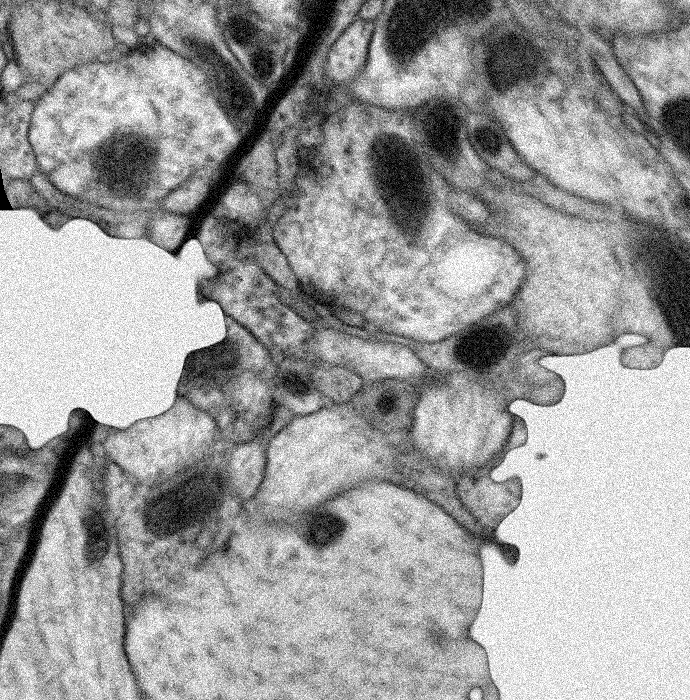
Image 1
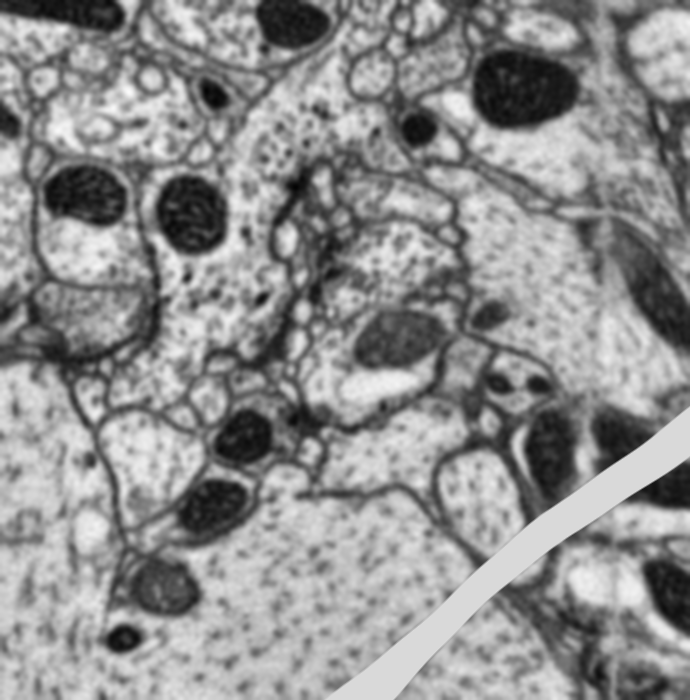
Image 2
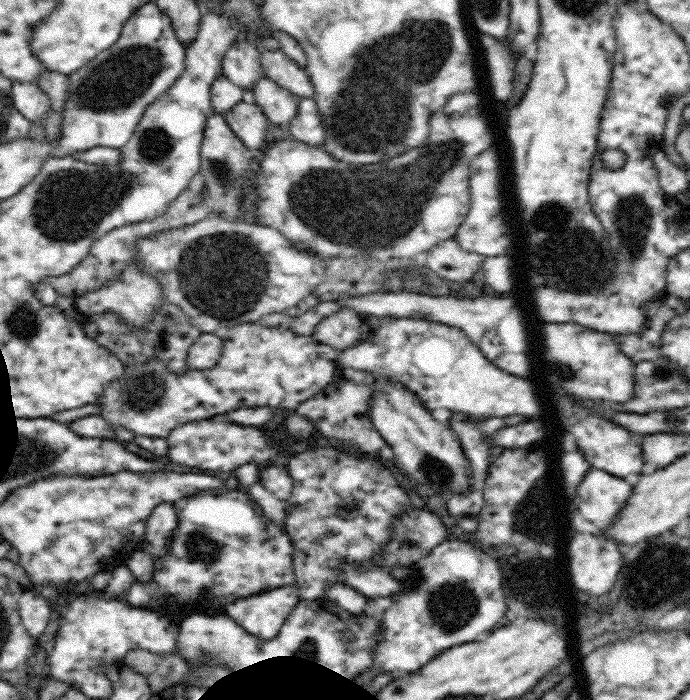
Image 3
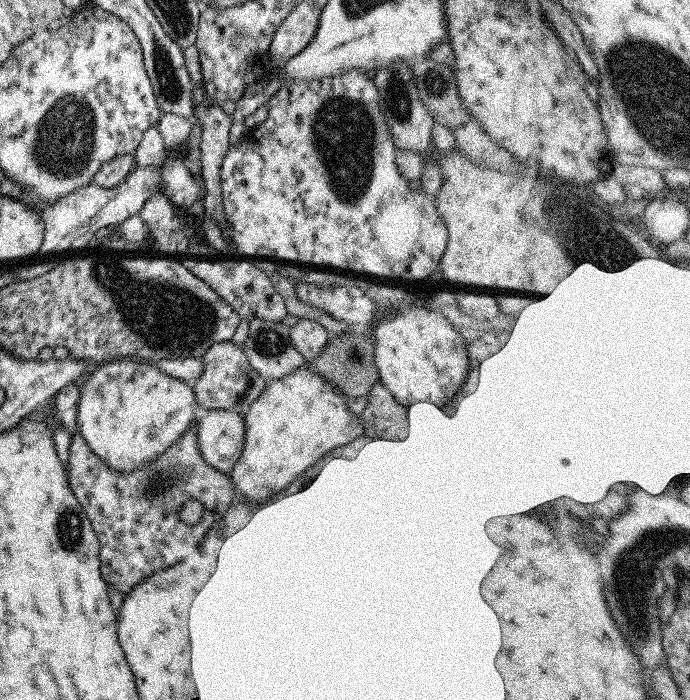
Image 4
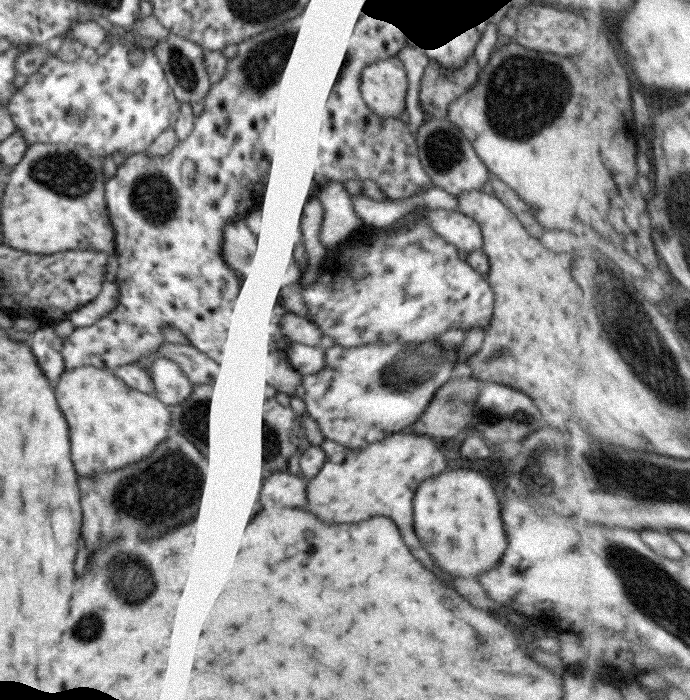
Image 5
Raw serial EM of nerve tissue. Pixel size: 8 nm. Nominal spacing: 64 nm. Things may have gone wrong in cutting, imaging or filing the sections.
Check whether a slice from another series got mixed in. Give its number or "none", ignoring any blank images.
3

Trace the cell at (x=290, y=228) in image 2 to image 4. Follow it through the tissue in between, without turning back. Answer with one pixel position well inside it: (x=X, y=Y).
(x=182, y=187)

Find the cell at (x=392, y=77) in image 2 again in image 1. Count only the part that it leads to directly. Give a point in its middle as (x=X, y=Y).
(x=349, y=56)

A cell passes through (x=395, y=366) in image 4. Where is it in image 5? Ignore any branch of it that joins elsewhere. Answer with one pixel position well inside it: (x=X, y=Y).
(x=456, y=515)

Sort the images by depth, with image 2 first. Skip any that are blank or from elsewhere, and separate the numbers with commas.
2, 5, 1, 4

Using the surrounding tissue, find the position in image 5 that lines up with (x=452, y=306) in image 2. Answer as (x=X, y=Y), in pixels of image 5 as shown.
(x=469, y=341)

